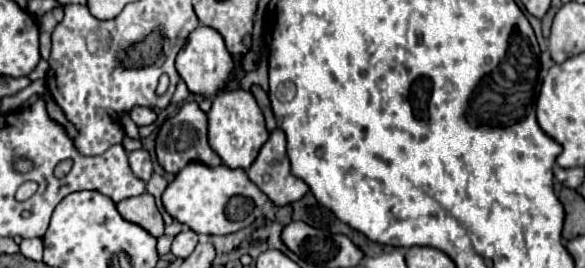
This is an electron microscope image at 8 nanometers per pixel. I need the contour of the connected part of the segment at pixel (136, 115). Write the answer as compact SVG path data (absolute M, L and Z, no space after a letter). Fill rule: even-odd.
M134 107L134 111L130 111L130 119L136 125L150 125L156 119L156 113L148 107Z

